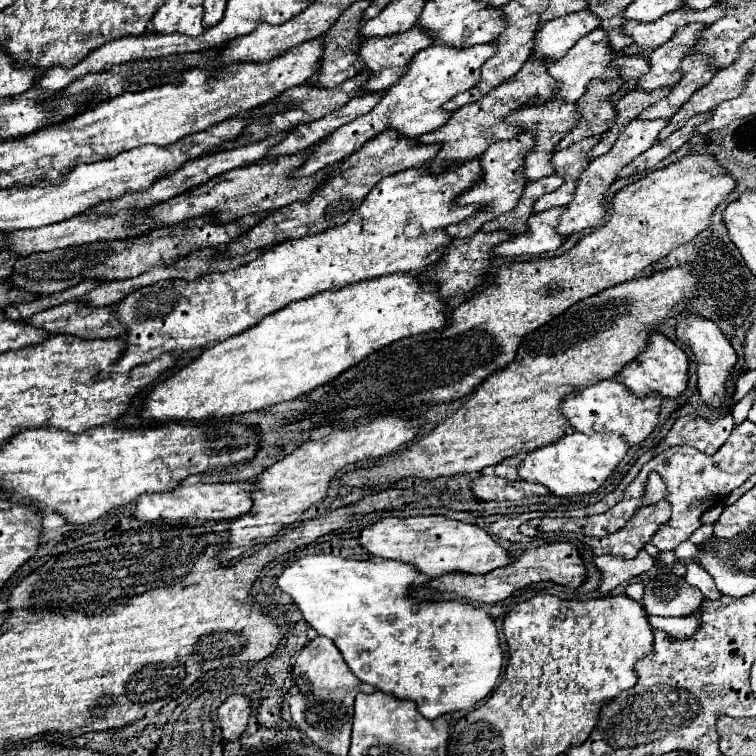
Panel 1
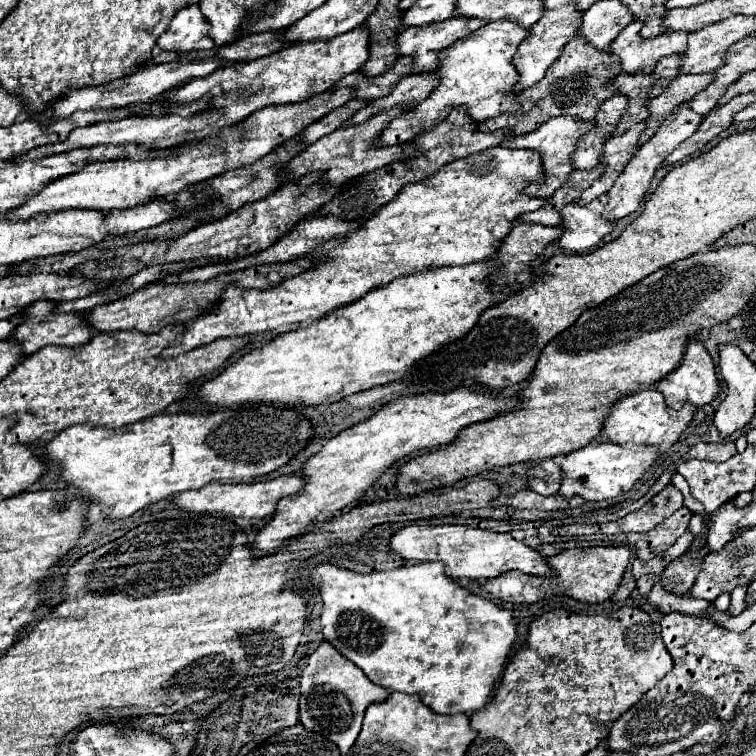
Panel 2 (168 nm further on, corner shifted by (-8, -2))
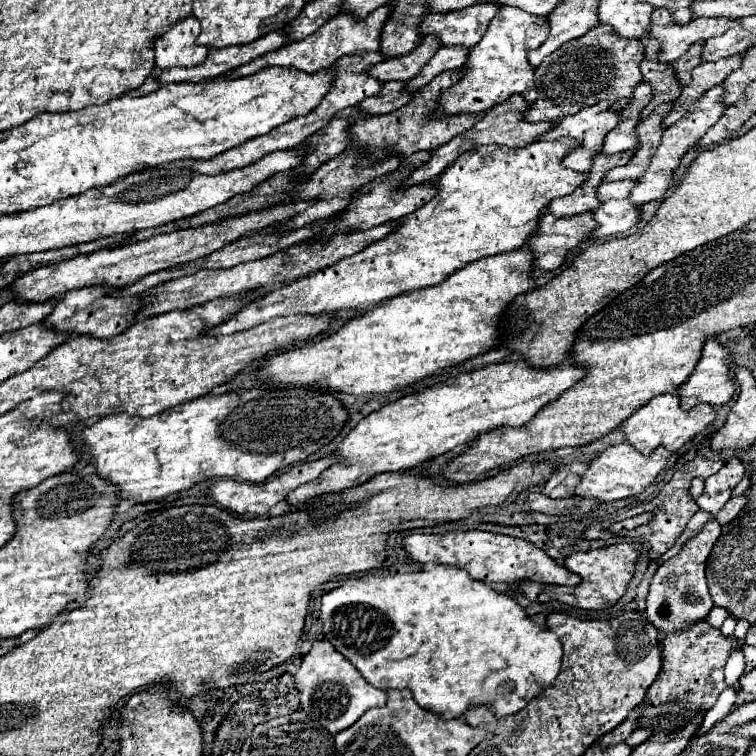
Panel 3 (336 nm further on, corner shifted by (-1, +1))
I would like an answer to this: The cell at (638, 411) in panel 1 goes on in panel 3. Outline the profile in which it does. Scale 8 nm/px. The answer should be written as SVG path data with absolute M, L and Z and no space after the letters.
M663 393L653 397L647 405L639 407L631 417L627 417L619 429L625 435L625 441L635 447L639 453L649 455L655 447L663 445L669 451L681 449L689 439L693 439L701 429L705 429L715 419L711 405L697 405L689 411L683 411L679 407L679 397L675 393Z

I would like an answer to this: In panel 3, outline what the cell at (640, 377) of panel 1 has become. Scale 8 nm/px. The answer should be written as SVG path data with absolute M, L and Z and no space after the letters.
M709 339L703 345L701 359L697 361L693 373L685 381L685 385L677 387L677 395L681 399L681 409L689 411L699 403L723 405L735 393L735 383L731 377L731 357L723 351L723 347Z

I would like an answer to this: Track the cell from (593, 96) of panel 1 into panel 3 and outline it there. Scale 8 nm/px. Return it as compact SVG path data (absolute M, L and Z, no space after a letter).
M649 45L645 49L645 59L641 61L641 75L643 81L651 83L653 87L653 97L641 111L641 117L645 119L647 113L651 113L657 105L671 103L673 99L677 99L677 93L681 93L681 85L677 85L677 79L673 77L673 67L661 65L657 61L657 45Z

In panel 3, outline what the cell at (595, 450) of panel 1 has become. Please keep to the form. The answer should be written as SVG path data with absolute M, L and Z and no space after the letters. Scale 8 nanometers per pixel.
M627 443L611 445L603 451L599 451L597 457L589 461L589 467L581 475L581 481L575 487L575 493L581 495L581 497L593 497L597 501L617 501L617 499L637 495L649 483L655 481L657 473L665 467L669 455L671 453L665 447L657 447L651 455L641 455L641 453L635 453L635 449Z

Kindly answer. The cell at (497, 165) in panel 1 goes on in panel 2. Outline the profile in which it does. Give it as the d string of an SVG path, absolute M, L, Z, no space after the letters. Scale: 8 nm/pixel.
M558 116L558 118L548 120L546 124L542 124L538 130L534 130L530 134L520 134L520 136L514 136L514 138L502 142L502 146L506 146L506 148L528 148L528 150L536 150L542 154L542 162L544 162L544 170L546 170L546 182L544 184L528 184L528 188L524 192L530 196L550 198L552 192L556 192L556 188L564 186L568 176L574 172L570 160L572 160L572 152L576 150L576 144L594 126L596 126L594 122L576 120L574 116Z

